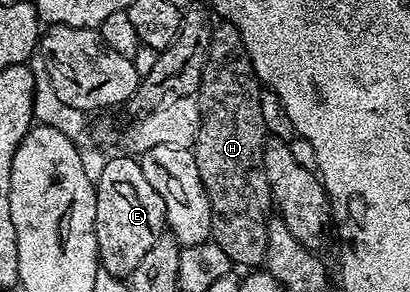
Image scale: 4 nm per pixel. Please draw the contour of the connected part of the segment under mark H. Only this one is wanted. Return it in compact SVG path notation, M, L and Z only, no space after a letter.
M215 23L204 74L196 93L202 121L192 151L210 203L210 240L228 254L234 266L243 264L246 270L265 261L266 222L272 216L268 174L264 174L264 146L268 133L261 114L263 89L240 30L236 30L234 24Z

